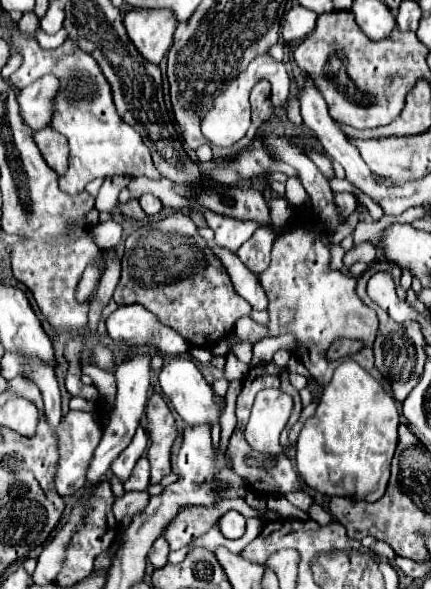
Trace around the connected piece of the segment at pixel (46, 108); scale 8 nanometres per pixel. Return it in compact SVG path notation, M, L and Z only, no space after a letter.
M46 75L16 95L22 121L32 131L44 129L52 119L52 93L56 93L56 77Z

